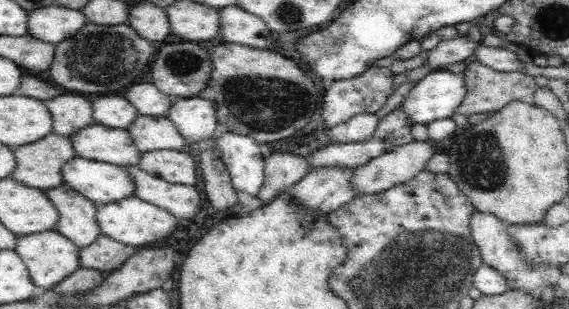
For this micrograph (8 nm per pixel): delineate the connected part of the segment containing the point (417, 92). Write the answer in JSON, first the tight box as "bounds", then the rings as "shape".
{"bounds":[400,70,465,125],"shape":[[[436,70],[418,80],[400,105],[411,125],[446,119],[457,113],[465,98],[462,73]]]}

